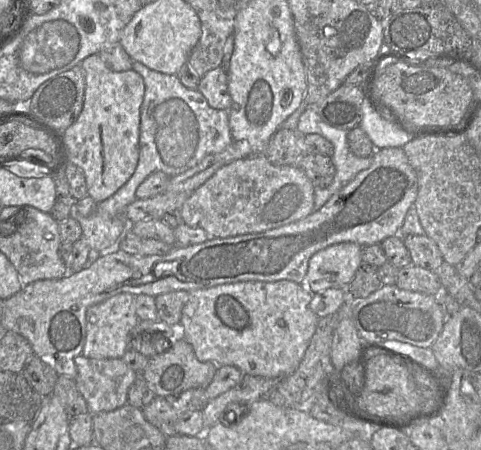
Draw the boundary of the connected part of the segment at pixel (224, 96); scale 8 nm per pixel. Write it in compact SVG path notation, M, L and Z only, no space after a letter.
M221 66L210 70L200 78L198 91L211 107L223 109L229 113L232 99L228 92L227 74Z

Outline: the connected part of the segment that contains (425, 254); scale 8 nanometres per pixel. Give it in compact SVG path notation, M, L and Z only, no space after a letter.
M407 235L402 239L411 254L413 265L437 271L445 263L438 245L427 235Z

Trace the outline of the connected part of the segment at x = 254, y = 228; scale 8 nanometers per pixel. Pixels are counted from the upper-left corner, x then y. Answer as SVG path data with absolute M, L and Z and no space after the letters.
M263 154L254 155L252 157L235 160L220 169L218 169L213 176L206 180L200 187L190 193L189 197L184 202L180 209L181 217L185 224L193 228L202 228L208 234L217 238L228 238L244 234L261 233L267 230L275 229L298 220L305 218L314 211L314 193L316 187L312 181L305 175L305 173L297 166L277 166L270 163Z

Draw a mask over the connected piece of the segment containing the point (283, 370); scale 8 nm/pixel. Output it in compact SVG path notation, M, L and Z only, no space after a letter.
M289 280L276 282L236 282L188 292L190 293L189 299L182 310L182 316L178 326L180 336L190 343L198 360L202 362L213 362L216 366L232 365L237 367L243 374L279 379L293 373L299 366L320 320L310 307L312 293L300 284Z

